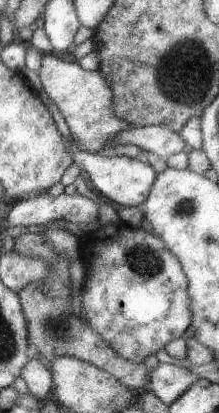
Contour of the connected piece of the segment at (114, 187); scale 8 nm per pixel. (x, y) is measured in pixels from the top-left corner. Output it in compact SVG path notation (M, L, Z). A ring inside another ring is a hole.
M48 95L47 97L42 101L46 101L46 103L50 105L52 118L54 119L60 134L62 134L65 139L72 142L71 149L74 153L73 164L75 164L80 170L84 170L88 173L89 186L97 189L100 193L102 193L102 195L108 197L110 201L114 201L114 203L118 203L118 205L121 205L122 207L136 207L148 200L149 193L152 191L153 185L156 183L154 179L157 179L156 173L154 173L152 166L150 166L148 162L139 160L137 157L108 157L99 154L91 154L88 151L80 150L71 135L68 124L64 121L64 117L62 117L58 107L56 107L56 103L54 103Z

